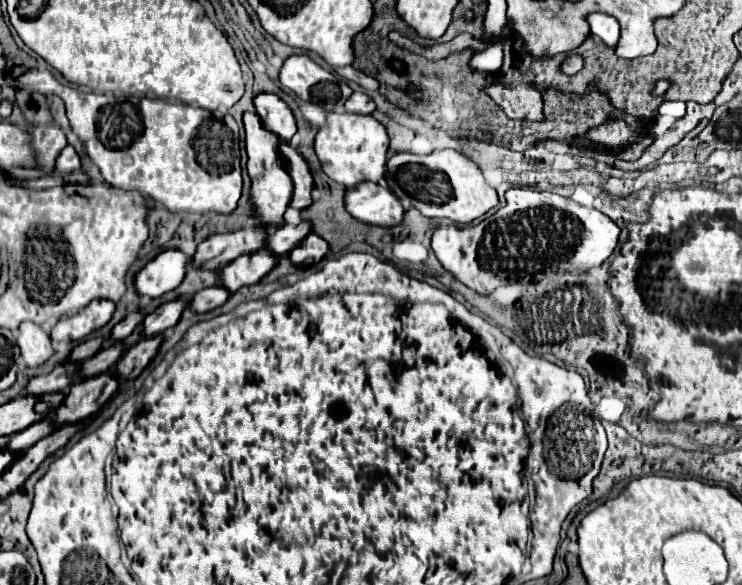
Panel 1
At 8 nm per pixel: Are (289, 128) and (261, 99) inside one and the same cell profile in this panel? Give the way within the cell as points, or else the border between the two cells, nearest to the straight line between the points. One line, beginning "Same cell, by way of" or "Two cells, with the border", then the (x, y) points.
Same cell, by way of (277, 125), (266, 101)

